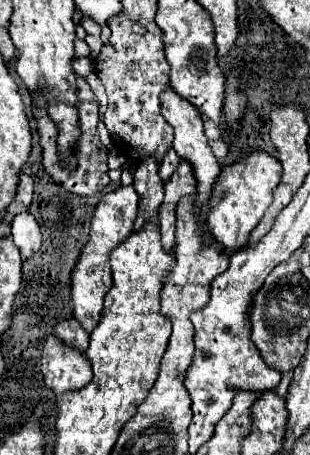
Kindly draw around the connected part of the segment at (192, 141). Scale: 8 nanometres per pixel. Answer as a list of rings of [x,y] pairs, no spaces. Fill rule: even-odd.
[[[170,87],[162,91],[160,101],[162,101],[162,107],[160,107],[162,117],[174,127],[174,141],[172,141],[174,151],[180,157],[188,159],[192,163],[192,167],[194,167],[194,175],[196,175],[196,181],[198,181],[198,205],[202,205],[208,199],[210,189],[212,189],[214,181],[220,175],[220,163],[216,161],[216,157],[214,157],[214,153],[212,153],[210,145],[208,145],[208,139],[204,135],[204,127],[202,127],[200,113],[196,111],[196,107],[192,103],[188,103],[180,95],[176,95],[176,91],[170,89]]]

